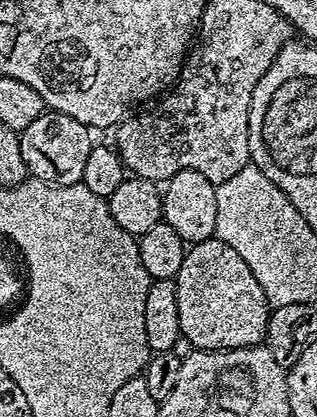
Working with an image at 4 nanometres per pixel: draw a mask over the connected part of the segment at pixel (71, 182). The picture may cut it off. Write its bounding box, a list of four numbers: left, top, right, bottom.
[19,110,94,186]

